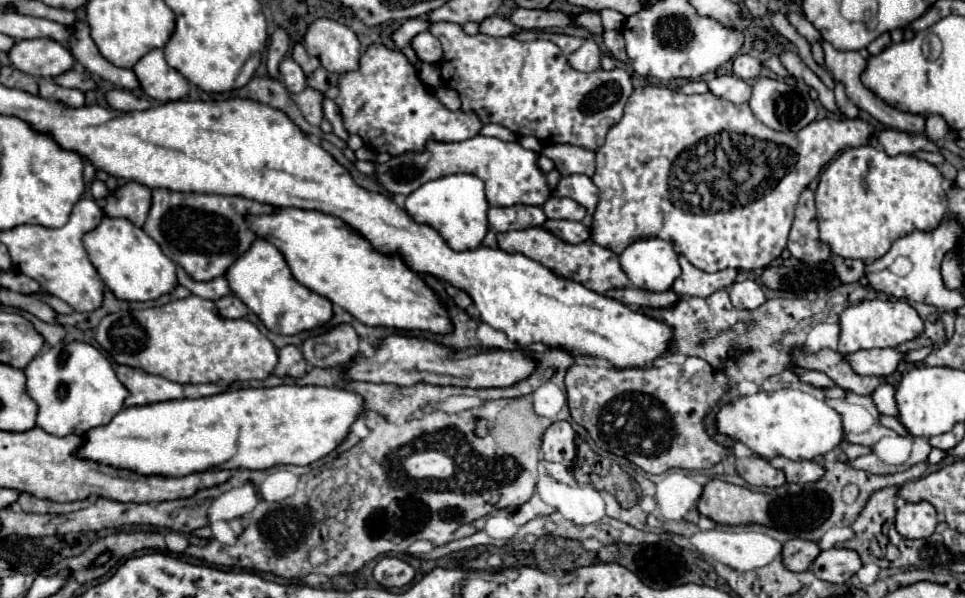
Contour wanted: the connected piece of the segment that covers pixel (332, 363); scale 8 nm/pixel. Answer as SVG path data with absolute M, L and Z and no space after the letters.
M336 325L322 335L308 337L300 345L304 359L314 367L334 369L344 363L350 363L358 353L358 335L352 325Z

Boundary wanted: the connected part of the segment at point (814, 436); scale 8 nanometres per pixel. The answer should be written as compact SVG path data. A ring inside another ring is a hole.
M792 387L758 391L720 407L716 413L716 429L726 437L744 443L752 453L764 459L786 457L794 461L818 459L836 449L844 437L840 415L824 399Z

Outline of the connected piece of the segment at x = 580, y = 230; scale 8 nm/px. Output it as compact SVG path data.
M546 221L544 229L552 231L556 237L564 239L566 243L584 243L592 237L592 229L580 221Z

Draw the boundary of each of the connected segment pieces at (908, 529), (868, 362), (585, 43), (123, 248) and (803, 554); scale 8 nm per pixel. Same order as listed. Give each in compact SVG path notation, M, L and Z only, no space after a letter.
M922 501L922 503L904 503L898 507L896 513L896 529L906 539L926 539L938 525L936 509Z
M884 347L884 349L856 351L848 355L846 361L858 375L892 375L904 357L906 353L896 351L894 347Z
M580 39L578 47L574 51L566 51L568 63L582 73L592 73L600 69L600 47L596 45L594 39Z
M104 217L96 229L84 235L84 247L98 275L118 299L154 301L178 287L176 263L160 251L160 245L152 237L148 237L140 227L134 227L128 219Z
M792 539L786 541L782 545L782 557L784 557L784 565L790 571L808 571L812 565L812 559L816 559L816 555L820 555L820 545L816 541L808 541L808 539Z

